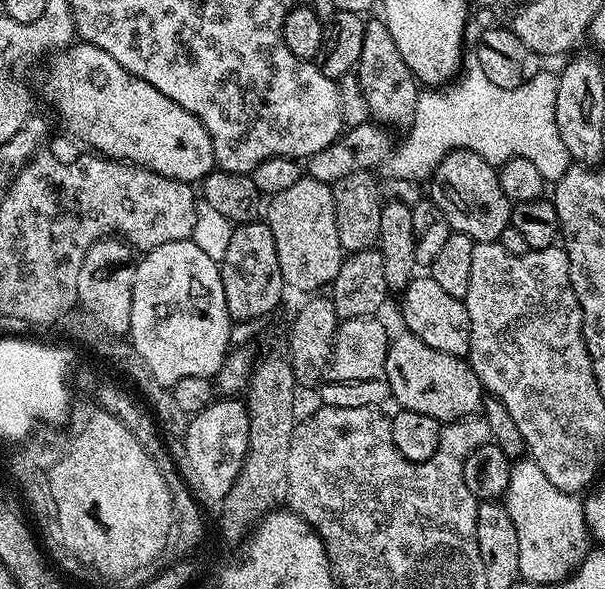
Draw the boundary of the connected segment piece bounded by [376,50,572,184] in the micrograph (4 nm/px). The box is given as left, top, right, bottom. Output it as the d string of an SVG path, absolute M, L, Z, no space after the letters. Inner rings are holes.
M474 50L467 51L461 60L462 73L454 83L441 88L423 89L416 98L414 122L406 130L406 140L393 149L391 155L385 158L377 168L377 175L383 180L396 182L420 182L431 179L442 158L448 152L456 149L468 149L478 154L494 166L504 165L515 157L526 158L533 162L547 183L555 184L572 166L572 159L562 136L558 132L555 107L557 106L557 82L559 77L548 70L541 70L530 81L522 86L497 86L485 73L482 62Z

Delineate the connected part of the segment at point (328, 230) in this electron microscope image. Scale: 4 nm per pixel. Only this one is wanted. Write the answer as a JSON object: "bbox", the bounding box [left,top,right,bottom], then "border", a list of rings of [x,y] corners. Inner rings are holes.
{"bbox":[266,178,345,294],"border":[[[301,178],[298,182],[294,182],[294,186],[282,190],[282,194],[271,197],[266,204],[266,222],[270,226],[270,234],[274,234],[274,246],[278,246],[278,266],[282,266],[282,278],[285,285],[289,289],[292,288],[296,292],[308,292],[304,294],[316,294],[321,290],[327,289],[332,283],[332,279],[338,274],[338,270],[342,266],[345,258],[345,250],[338,242],[338,226],[336,225],[336,215],[334,214],[334,194],[332,193],[332,185],[323,184],[311,178]]]}

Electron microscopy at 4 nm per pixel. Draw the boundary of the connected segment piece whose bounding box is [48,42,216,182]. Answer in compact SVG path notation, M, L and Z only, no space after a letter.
M76 42L67 50L61 51L56 57L56 61L52 64L52 69L48 72L48 96L52 99L52 104L56 107L56 112L60 115L60 120L81 140L84 144L89 144L93 153L101 156L107 156L109 160L123 160L125 164L136 164L140 168L149 168L152 172L162 174L166 178L174 178L185 182L200 182L204 177L212 173L216 168L216 159L214 158L214 146L210 134L206 130L206 126L202 126L202 122L194 114L190 114L186 110L182 110L182 106L178 106L178 102L174 102L170 98L166 98L166 94L162 94L162 90L154 90L154 86L150 86L150 82L138 79L134 74L127 72L118 62L114 62L114 58L110 58L110 54L106 54L106 50L98 50L98 46L93 44L85 44Z

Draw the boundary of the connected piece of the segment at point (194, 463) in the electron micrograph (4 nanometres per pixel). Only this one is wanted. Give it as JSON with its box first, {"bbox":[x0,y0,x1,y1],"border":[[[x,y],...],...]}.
{"bbox":[184,398,248,502],"border":[[[240,398],[217,399],[187,423],[184,460],[188,463],[188,472],[206,499],[222,502],[226,494],[230,494],[230,486],[234,486],[234,478],[238,478],[248,453],[248,410],[245,401]]]}

